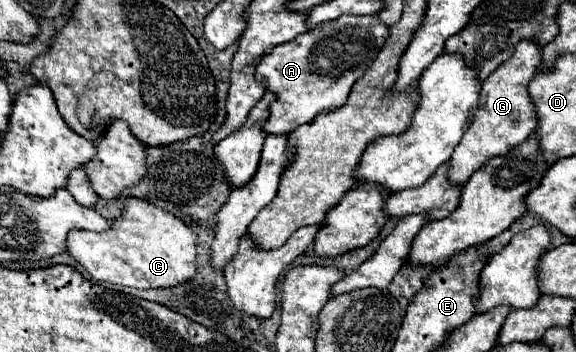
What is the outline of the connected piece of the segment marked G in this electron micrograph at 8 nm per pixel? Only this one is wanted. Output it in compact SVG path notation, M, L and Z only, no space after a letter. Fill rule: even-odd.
M522 39L516 45L516 51L512 59L504 61L488 79L484 79L482 95L480 95L480 107L476 111L476 117L468 131L464 133L460 145L456 145L456 151L450 159L450 183L452 185L464 185L466 179L480 169L490 157L506 155L512 145L522 143L528 139L528 135L536 129L536 109L528 95L528 83L536 75L536 69L542 63L542 51L536 41Z

